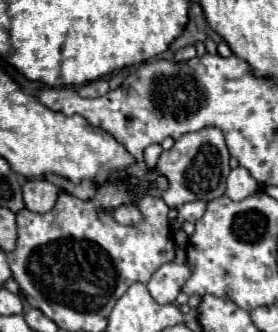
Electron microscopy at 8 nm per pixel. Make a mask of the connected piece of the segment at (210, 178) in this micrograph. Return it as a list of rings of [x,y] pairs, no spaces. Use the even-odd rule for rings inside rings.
[[[206,127],[206,129],[200,129],[196,133],[188,133],[188,135],[180,137],[170,151],[164,151],[160,155],[160,159],[154,167],[156,173],[152,173],[152,175],[164,175],[168,179],[168,189],[160,191],[158,195],[162,197],[162,201],[168,207],[180,207],[180,205],[190,203],[190,201],[214,201],[214,199],[222,197],[226,191],[226,177],[230,173],[228,159],[230,159],[230,155],[228,155],[228,149],[224,143],[224,135],[216,127]]]

